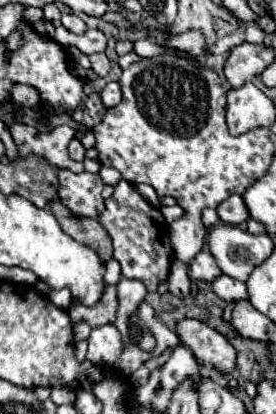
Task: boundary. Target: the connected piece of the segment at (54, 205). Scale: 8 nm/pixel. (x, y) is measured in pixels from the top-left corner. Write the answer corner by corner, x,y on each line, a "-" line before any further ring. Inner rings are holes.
51,199
47,205
59,225
65,229
65,233
69,233
75,241
81,241
85,245
93,245
93,249
101,249
101,253
105,253
105,261
109,261
113,257
113,243
111,237
107,233
107,229
99,223
99,219
77,219
59,199

